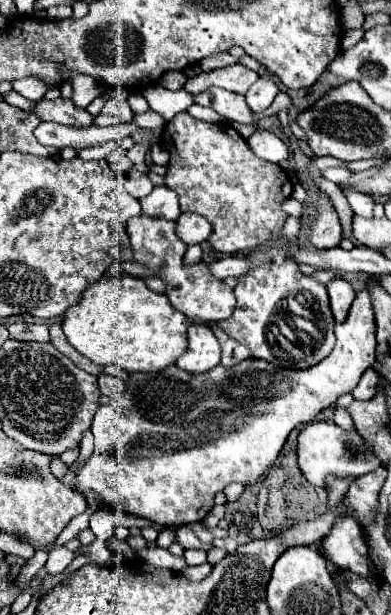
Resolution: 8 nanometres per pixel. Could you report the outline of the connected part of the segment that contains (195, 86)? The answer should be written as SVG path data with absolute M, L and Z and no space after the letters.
M234 64L234 66L218 68L212 72L202 72L194 78L190 78L184 84L184 88L192 94L200 94L210 86L220 86L220 88L226 88L236 94L246 94L248 88L256 82L256 78L258 78L258 74L254 70L250 70L242 64Z

